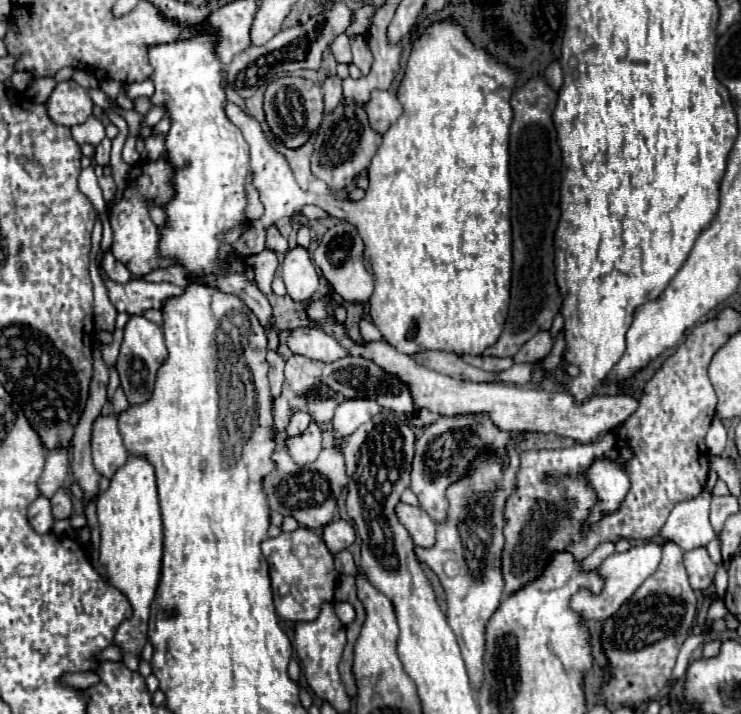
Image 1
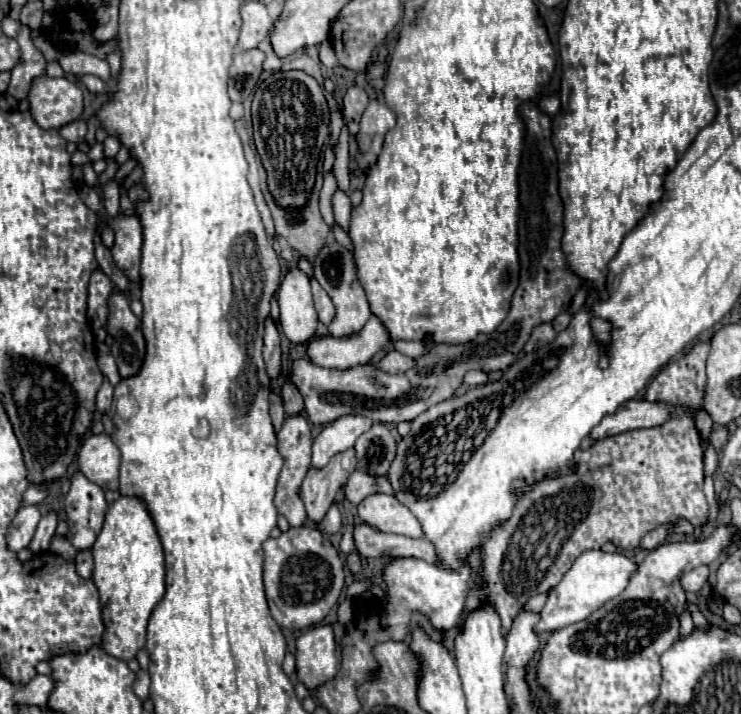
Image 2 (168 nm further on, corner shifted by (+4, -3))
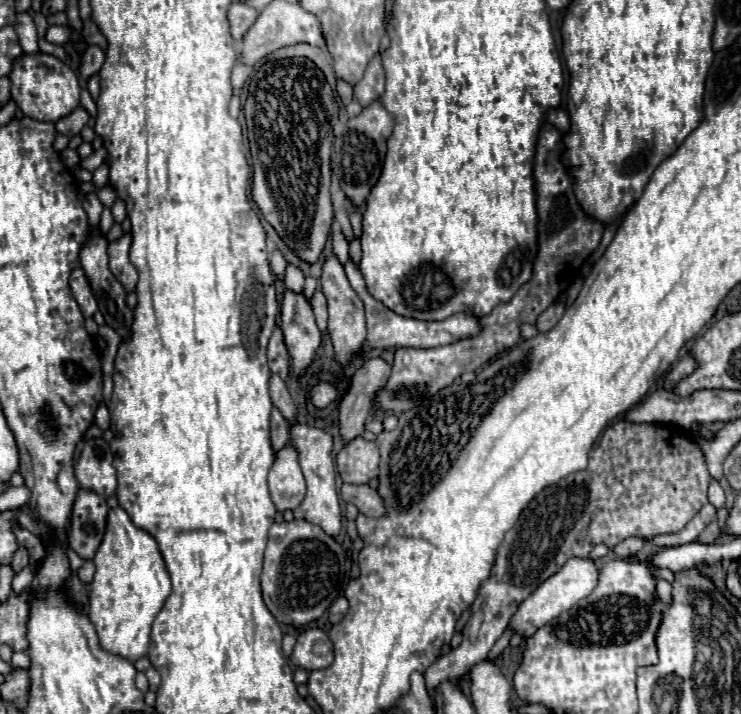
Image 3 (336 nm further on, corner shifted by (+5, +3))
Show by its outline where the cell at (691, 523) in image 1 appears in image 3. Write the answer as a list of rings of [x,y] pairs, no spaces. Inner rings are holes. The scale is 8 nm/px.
[[[628,537],[620,545],[616,545],[612,551],[618,557],[628,557],[628,555],[636,555],[642,549],[642,545],[644,545],[644,539],[640,539],[640,537]]]

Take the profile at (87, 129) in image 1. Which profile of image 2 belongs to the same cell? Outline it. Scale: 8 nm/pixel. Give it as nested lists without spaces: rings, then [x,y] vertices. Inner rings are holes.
[[[79,119],[79,121],[73,121],[73,123],[69,123],[69,125],[65,125],[65,127],[61,127],[59,129],[59,133],[67,139],[67,141],[73,141],[73,143],[85,143],[85,135],[87,135],[87,125],[85,125],[85,121],[83,119]]]

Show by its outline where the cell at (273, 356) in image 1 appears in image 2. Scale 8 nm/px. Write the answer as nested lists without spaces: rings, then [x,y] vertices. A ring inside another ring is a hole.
[[[271,393],[269,397],[269,403],[271,403],[271,419],[273,419],[273,427],[279,431],[283,421],[285,421],[285,413],[283,413],[283,403],[281,403],[281,395],[277,393]]]

